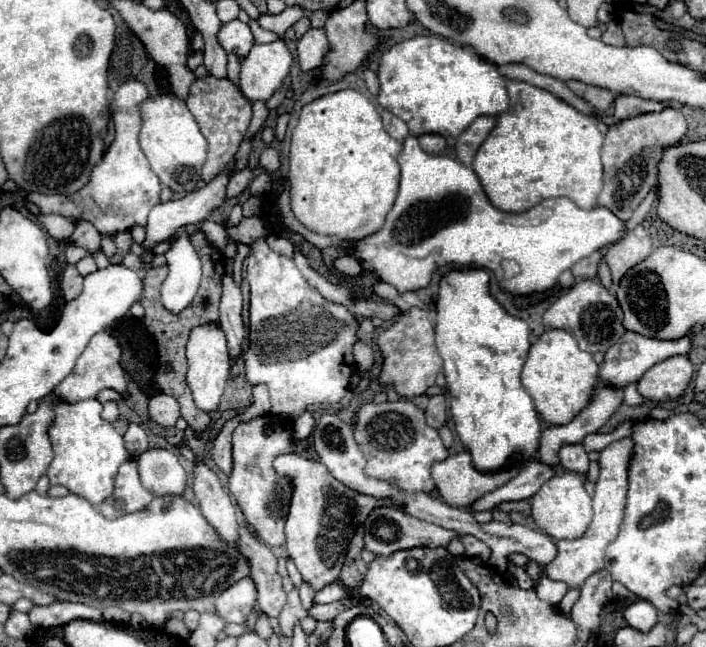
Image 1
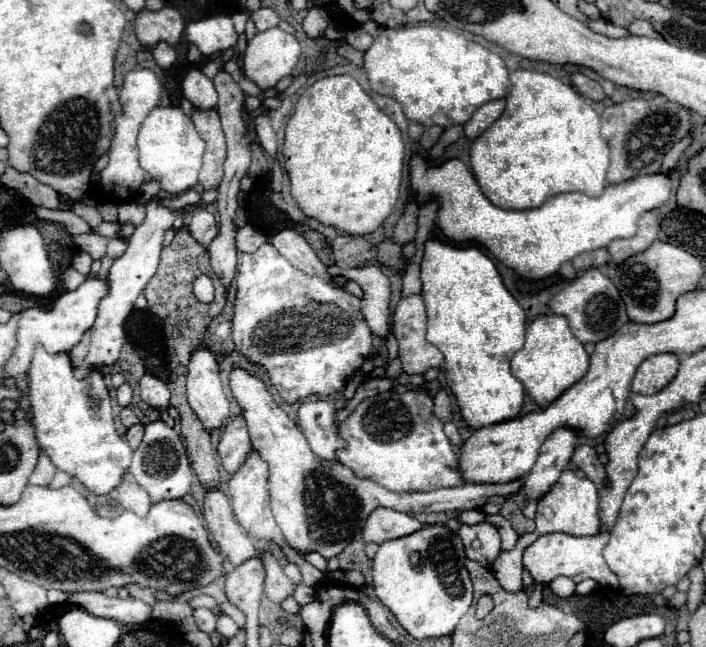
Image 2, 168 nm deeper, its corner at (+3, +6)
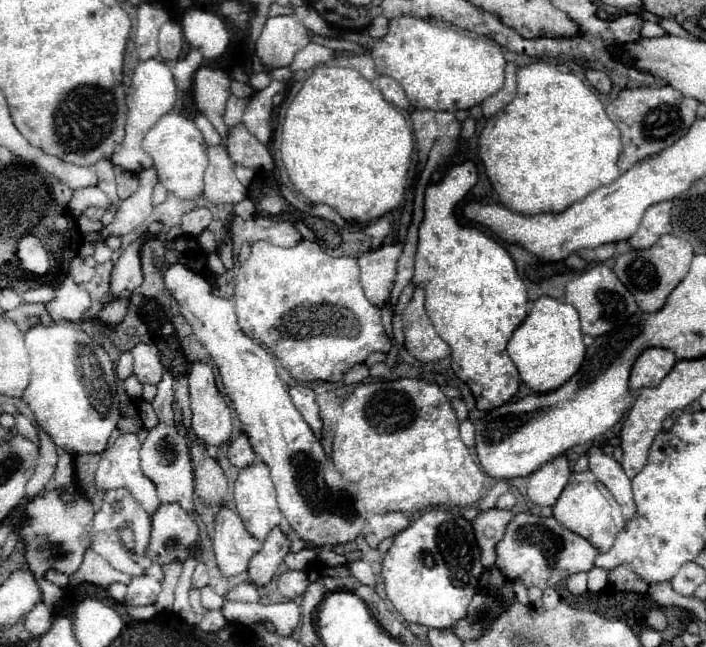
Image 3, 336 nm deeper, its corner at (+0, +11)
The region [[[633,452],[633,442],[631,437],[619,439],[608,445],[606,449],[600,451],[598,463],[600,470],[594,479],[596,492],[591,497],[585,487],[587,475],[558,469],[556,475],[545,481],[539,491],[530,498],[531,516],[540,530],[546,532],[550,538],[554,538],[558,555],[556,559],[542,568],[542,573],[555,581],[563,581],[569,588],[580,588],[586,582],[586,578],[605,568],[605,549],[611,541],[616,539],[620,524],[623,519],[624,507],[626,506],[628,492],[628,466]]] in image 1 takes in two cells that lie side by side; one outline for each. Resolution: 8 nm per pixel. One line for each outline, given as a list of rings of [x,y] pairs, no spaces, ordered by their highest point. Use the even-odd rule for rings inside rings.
[[[631,437],[619,439],[600,451],[598,463],[600,470],[594,479],[596,485],[595,495],[592,497],[592,522],[585,533],[577,539],[561,540],[556,542],[558,555],[556,559],[542,568],[542,573],[555,581],[563,581],[569,588],[580,588],[586,578],[605,568],[605,549],[611,541],[616,539],[623,519],[628,492],[628,466],[633,452]]]
[[[558,469],[556,475],[545,481],[539,491],[530,498],[531,516],[536,522],[537,528],[546,532],[550,538],[554,538],[555,542],[581,537],[592,522],[593,502],[592,497],[584,489],[586,478],[585,474]]]

